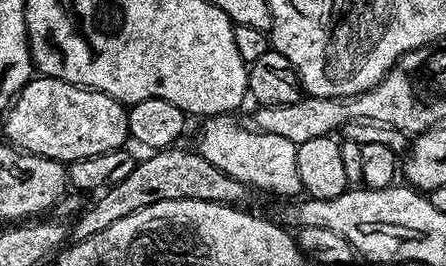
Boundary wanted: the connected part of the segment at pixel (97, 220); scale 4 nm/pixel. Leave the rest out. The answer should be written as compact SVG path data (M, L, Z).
M174 147L159 149L148 154L146 161L138 160L134 164L131 175L119 183L109 186L100 194L101 197L93 206L82 208L71 237L74 242L91 239L91 235L99 235L99 231L107 231L111 223L119 223L119 219L127 219L127 215L135 215L135 211L143 211L143 207L151 207L155 203L174 201L175 199L199 199L214 201L220 205L236 206L247 194L247 186L239 183L239 179L231 179L215 163L207 163L200 151L193 153L189 149Z

